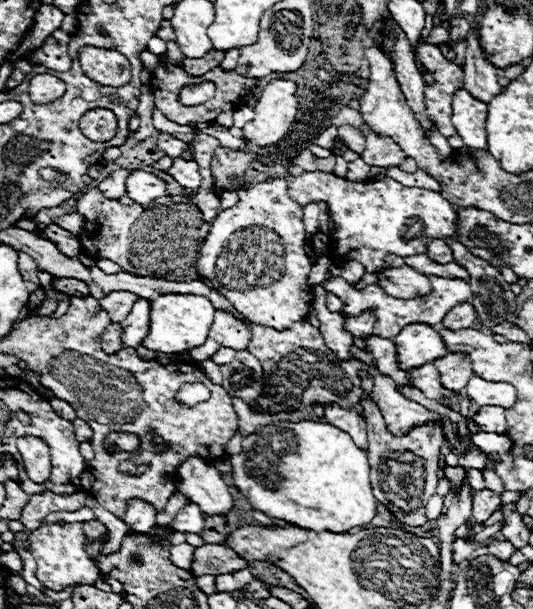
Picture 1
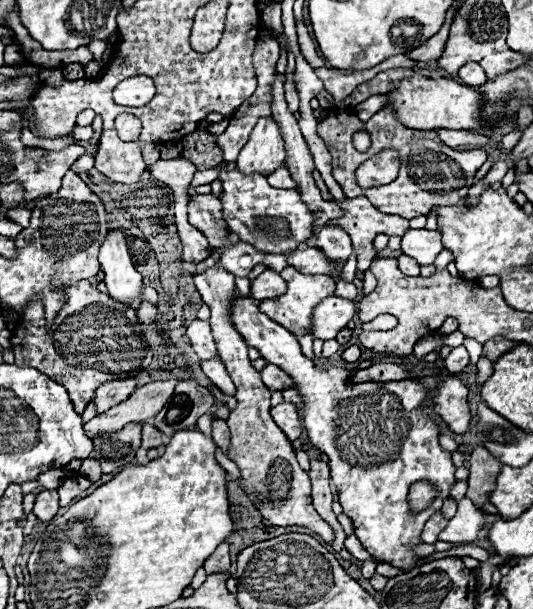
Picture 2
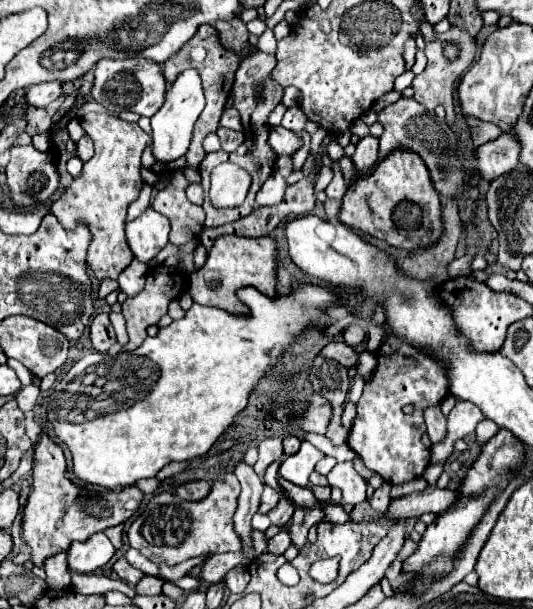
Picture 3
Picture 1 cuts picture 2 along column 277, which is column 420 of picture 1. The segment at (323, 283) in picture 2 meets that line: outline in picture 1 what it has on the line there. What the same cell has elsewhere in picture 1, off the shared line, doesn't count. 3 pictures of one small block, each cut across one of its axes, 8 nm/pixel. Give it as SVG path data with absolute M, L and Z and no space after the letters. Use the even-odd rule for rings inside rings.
M326 272L324 276L324 282L320 284L326 292L332 292L336 294L342 302L344 302L344 312L348 314L358 314L370 306L376 308L376 336L380 338L394 338L400 334L400 330L406 326L406 324L412 324L412 322L424 322L424 324L440 324L444 320L444 316L458 304L462 302L468 302L472 298L472 288L470 288L470 282L462 280L462 278L440 278L440 276L428 276L430 282L432 282L432 294L428 296L420 296L420 298L410 298L410 300L402 300L402 298L394 298L390 294L386 294L382 290L382 286L378 284L370 284L362 290L352 290L344 278L334 278L330 272Z

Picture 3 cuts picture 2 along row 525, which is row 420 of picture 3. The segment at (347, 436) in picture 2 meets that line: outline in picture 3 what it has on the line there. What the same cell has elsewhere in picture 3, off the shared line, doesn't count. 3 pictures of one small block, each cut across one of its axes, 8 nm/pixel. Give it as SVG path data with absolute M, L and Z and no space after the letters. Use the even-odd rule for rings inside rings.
M388 322L380 324L380 328L386 332L386 340L374 352L378 366L372 372L372 378L366 380L366 384L364 384L364 394L358 402L356 418L354 418L354 424L352 424L350 434L348 434L348 446L364 460L364 464L372 472L380 474L386 482L402 484L402 482L410 482L410 480L422 476L428 462L430 462L430 450L422 444L422 434L426 432L424 410L430 406L438 406L446 398L450 382L448 382L448 368L442 368L442 360L436 360L428 354L422 354L422 350L420 350L420 358L418 358L416 356L418 350L412 344L408 344L406 340L402 340L400 336L396 336L390 330ZM406 404L412 404L416 408L414 414L404 414Z

